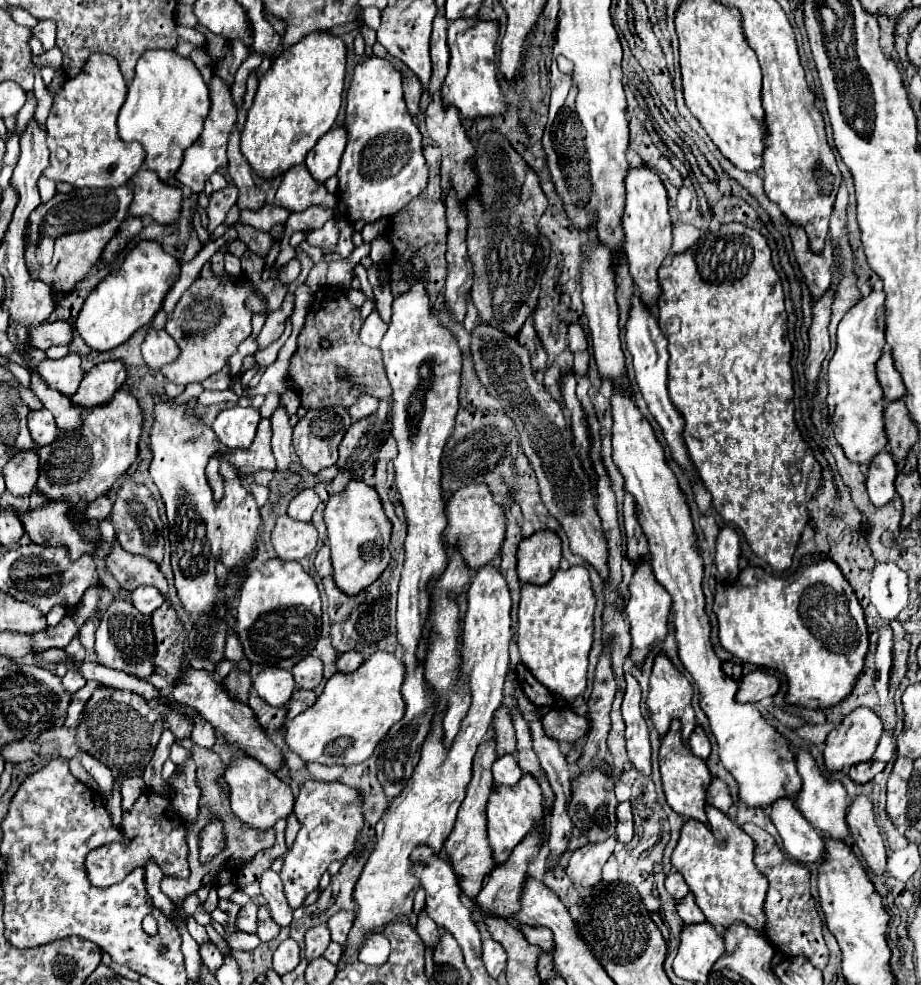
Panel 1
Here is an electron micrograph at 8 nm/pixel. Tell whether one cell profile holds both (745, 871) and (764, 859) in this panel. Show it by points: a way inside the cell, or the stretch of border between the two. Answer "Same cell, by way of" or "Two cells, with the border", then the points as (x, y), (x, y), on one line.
Two cells, with the border (742, 826), (743, 831), (755, 842), (755, 865), (768, 879), (768, 889), (763, 905), (766, 923), (762, 932)

